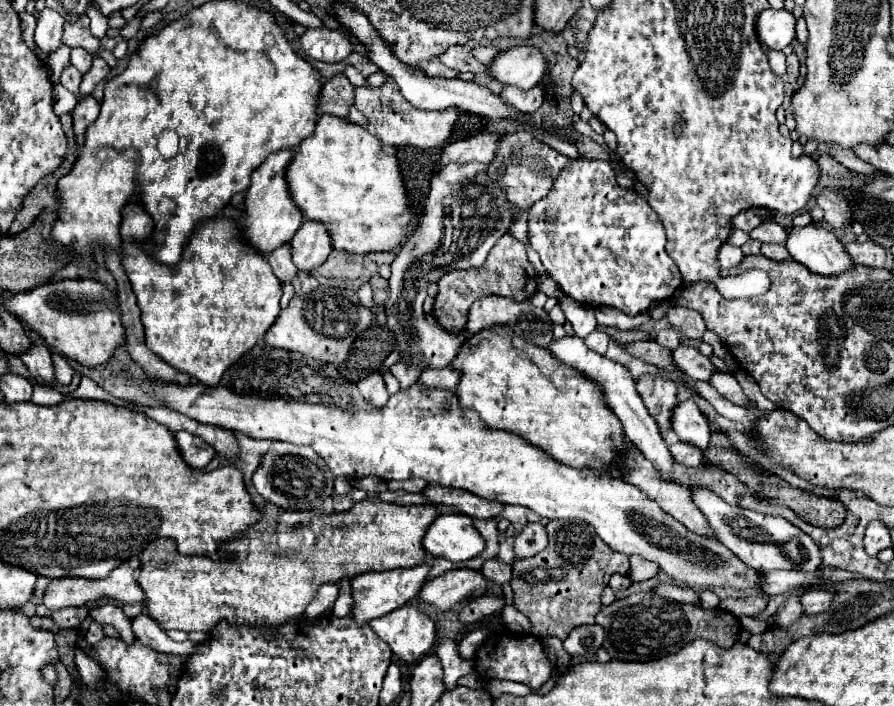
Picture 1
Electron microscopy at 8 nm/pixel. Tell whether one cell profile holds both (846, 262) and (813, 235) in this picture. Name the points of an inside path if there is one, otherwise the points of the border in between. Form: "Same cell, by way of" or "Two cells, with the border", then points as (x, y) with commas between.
Same cell, by way of (834, 258), (824, 247)

